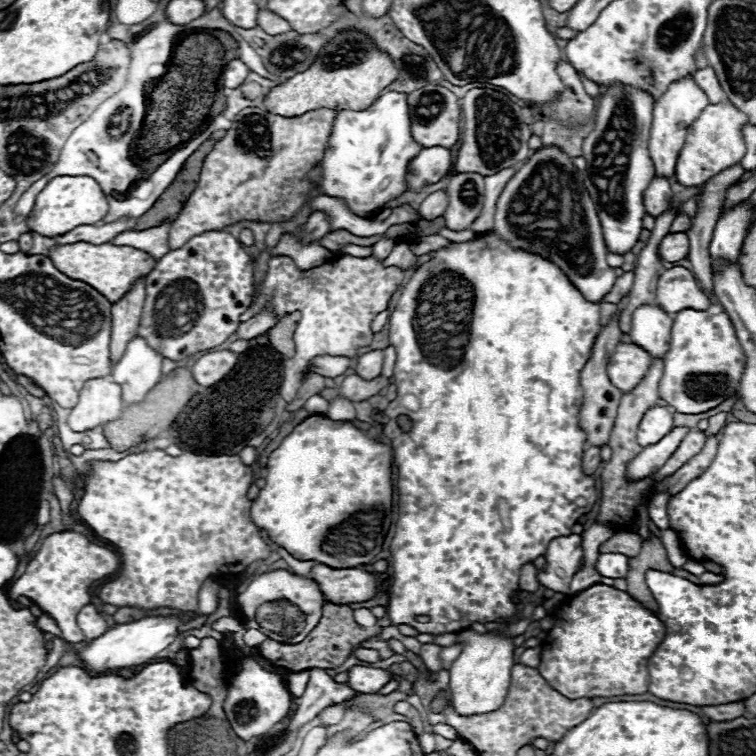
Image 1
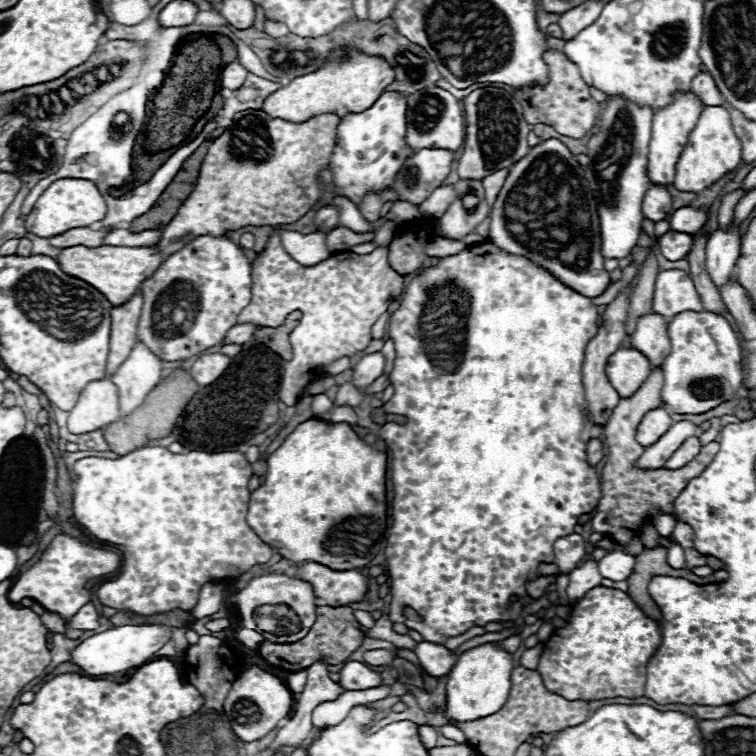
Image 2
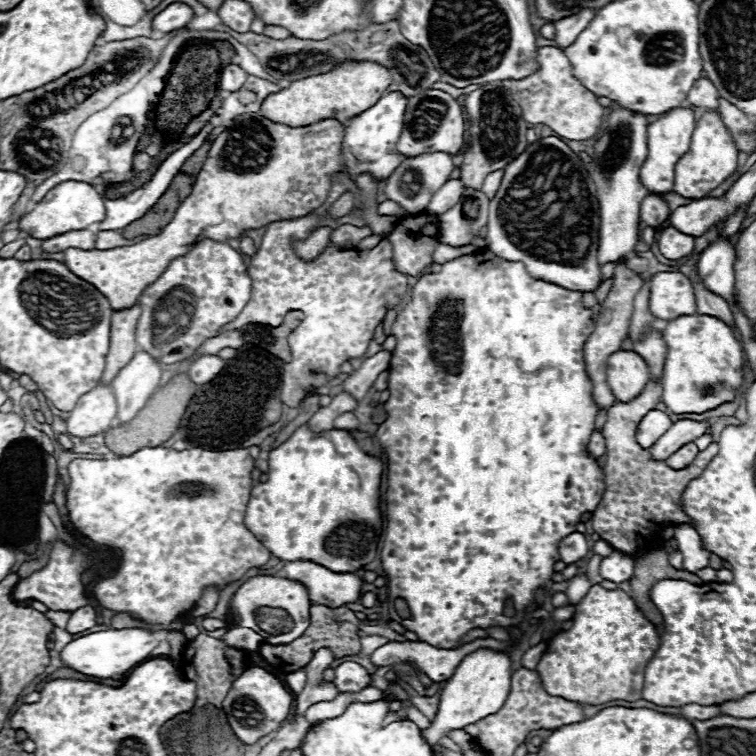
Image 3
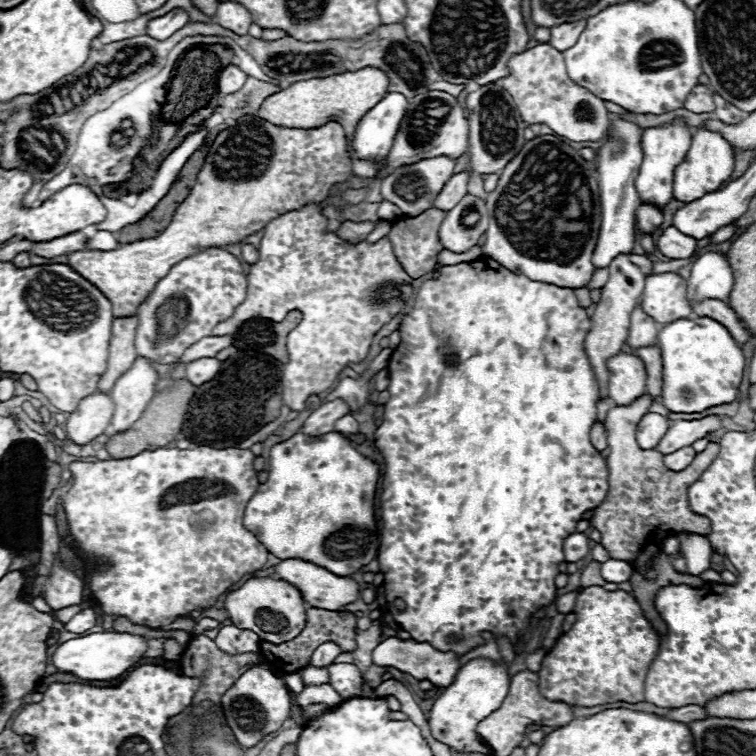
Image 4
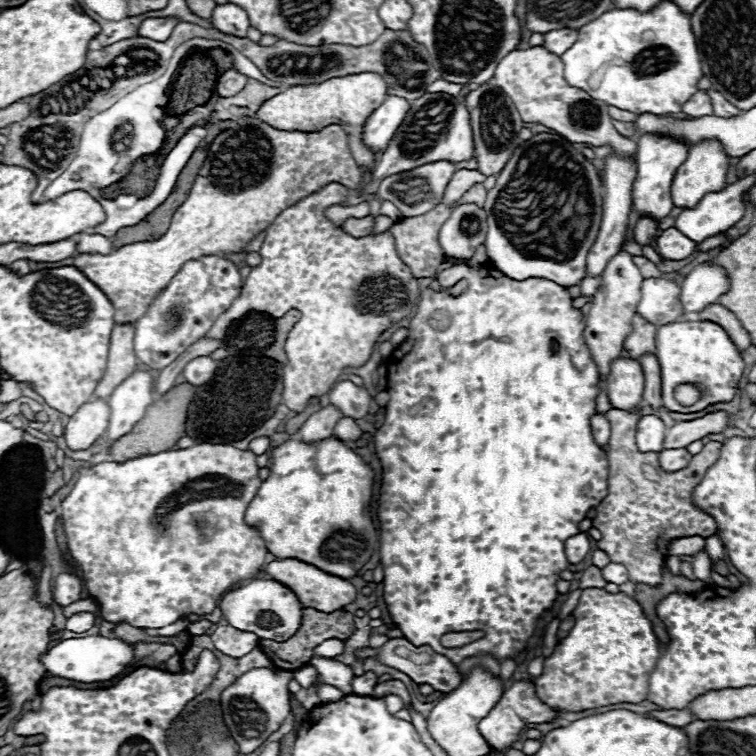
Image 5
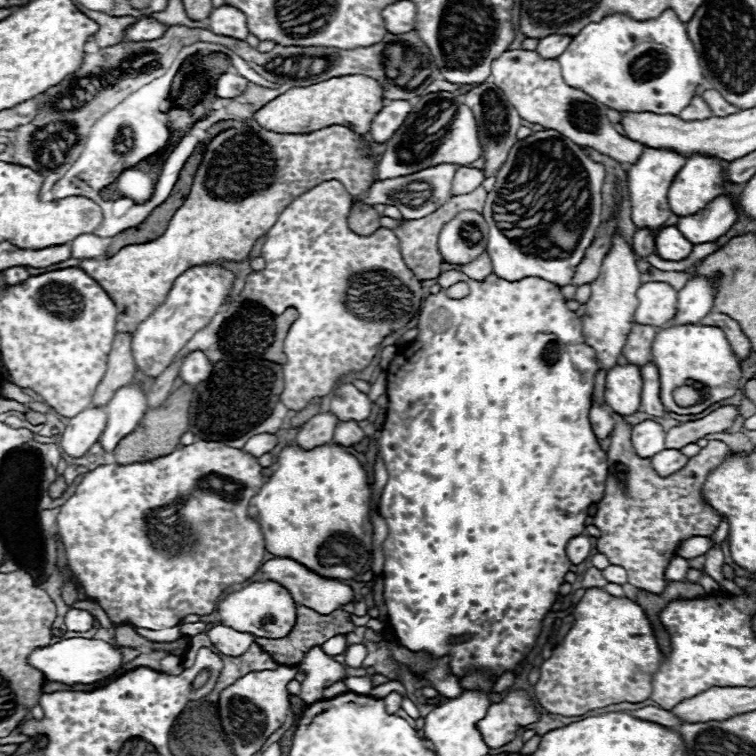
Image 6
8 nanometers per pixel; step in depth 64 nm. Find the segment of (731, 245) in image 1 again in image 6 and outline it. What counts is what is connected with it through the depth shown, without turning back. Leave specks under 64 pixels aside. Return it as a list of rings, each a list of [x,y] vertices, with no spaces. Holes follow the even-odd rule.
[[[706,278],[690,280],[680,292],[678,292],[678,308],[674,320],[670,320],[666,326],[674,324],[698,324],[706,312],[710,312],[714,300],[712,282]]]

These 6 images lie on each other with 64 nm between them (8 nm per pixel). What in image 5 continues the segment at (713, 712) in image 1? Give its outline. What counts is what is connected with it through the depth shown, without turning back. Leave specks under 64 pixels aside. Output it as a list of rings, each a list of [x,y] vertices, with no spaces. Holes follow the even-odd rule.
[[[652,710],[646,716],[662,720],[664,724],[674,724],[678,728],[690,724],[690,720],[692,720],[692,714],[688,710]]]

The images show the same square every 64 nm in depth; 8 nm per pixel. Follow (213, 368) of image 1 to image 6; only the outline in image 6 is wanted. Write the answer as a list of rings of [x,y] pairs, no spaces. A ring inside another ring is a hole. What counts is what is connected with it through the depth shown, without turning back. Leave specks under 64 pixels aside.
[[[196,350],[192,354],[186,356],[186,360],[182,362],[180,366],[180,372],[178,376],[182,378],[184,384],[190,384],[190,386],[196,386],[200,382],[204,382],[212,372],[212,364],[210,360],[204,356],[204,352]]]

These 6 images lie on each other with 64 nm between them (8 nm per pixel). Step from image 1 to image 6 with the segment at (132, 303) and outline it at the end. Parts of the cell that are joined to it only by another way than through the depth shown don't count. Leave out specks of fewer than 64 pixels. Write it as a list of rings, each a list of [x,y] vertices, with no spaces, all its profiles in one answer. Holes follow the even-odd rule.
[[[118,332],[114,342],[112,342],[112,350],[108,354],[108,366],[106,372],[92,396],[92,404],[98,404],[98,408],[104,408],[114,392],[126,384],[130,384],[136,376],[136,364],[132,358],[132,336]]]

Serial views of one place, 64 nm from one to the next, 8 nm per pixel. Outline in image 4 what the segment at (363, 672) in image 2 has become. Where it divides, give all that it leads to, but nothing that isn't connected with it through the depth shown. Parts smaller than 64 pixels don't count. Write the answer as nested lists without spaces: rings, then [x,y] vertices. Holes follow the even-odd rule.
[[[330,664],[326,666],[330,684],[342,698],[354,698],[360,692],[362,674],[354,664]]]

